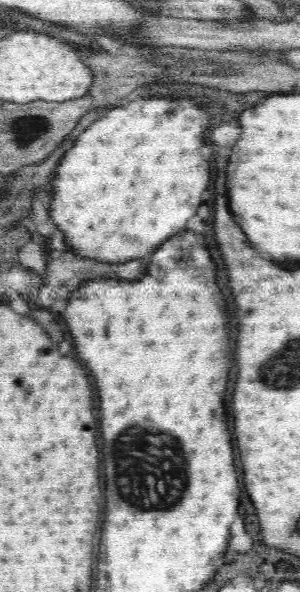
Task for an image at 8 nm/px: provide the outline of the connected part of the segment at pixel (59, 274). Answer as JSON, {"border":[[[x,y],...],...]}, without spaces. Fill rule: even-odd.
{"border":[[[66,246],[61,256],[56,256],[47,263],[43,274],[41,286],[30,301],[40,308],[60,315],[62,303],[66,303],[68,299],[68,291],[72,291],[72,287],[80,286],[84,279],[92,279],[92,275],[124,275],[124,279],[136,279],[136,275],[144,275],[144,263],[140,263],[140,259],[132,259],[128,263],[100,263],[72,254],[72,248]]]}

